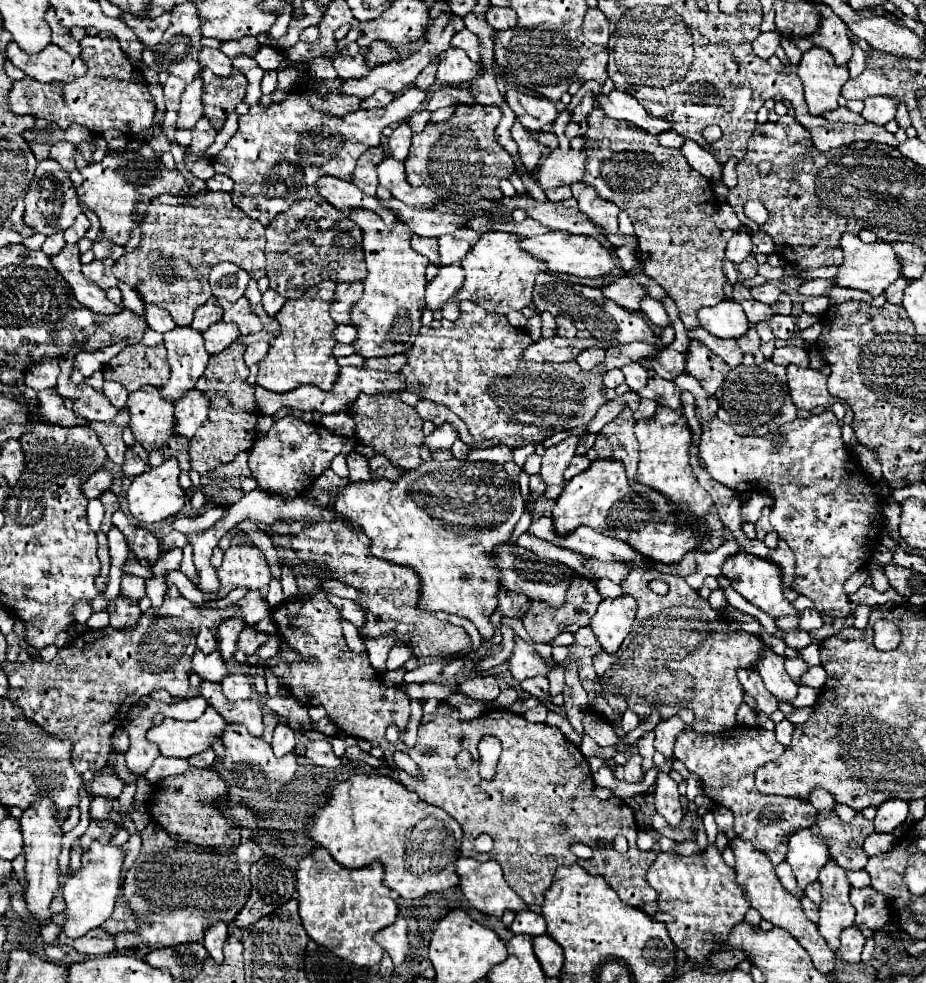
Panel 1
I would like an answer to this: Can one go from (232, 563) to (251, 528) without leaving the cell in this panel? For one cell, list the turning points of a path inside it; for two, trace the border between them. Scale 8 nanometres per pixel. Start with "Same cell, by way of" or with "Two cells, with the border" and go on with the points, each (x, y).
Two cells, with the border (247, 540), (252, 542), (252, 544), (255, 544), (265, 554), (265, 558), (268, 564), (271, 566), (272, 578)

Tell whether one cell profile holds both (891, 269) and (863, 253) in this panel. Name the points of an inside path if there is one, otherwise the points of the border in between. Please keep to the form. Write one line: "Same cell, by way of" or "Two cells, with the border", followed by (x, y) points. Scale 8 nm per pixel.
Same cell, by way of (877, 260)

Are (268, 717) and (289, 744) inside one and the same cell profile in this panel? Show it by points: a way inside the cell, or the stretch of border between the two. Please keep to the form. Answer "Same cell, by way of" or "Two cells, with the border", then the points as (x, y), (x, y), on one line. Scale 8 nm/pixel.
Two cells, with the border (270, 744), (272, 742), (274, 729), (276, 728), (276, 725), (279, 723), (280, 720)

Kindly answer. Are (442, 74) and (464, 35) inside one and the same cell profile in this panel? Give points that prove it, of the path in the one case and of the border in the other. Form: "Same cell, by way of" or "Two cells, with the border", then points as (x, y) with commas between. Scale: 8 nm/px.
Two cells, with the border (450, 47), (460, 48), (461, 50), (464, 50), (467, 53), (467, 56), (469, 56), (469, 58), (472, 60), (472, 63), (482, 65)

